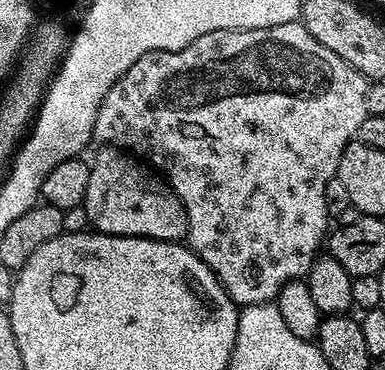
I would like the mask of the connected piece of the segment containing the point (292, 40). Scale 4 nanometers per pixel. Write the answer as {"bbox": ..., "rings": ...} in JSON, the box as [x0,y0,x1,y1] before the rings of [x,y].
{"bbox":[94,21,369,306],"rings":[[[302,21],[277,24],[256,30],[218,30],[205,32],[184,50],[158,50],[149,52],[105,92],[101,108],[97,108],[94,137],[111,148],[126,150],[140,159],[146,160],[156,171],[161,172],[171,191],[181,200],[187,213],[186,245],[217,276],[217,280],[229,292],[236,306],[256,306],[262,302],[274,303],[281,288],[290,282],[306,279],[311,265],[320,257],[319,245],[324,245],[329,234],[327,213],[327,185],[337,177],[341,164],[341,152],[355,138],[361,120],[368,116],[365,108],[365,92],[369,80],[357,68],[345,64],[337,52],[329,52],[325,44],[317,44],[313,36],[304,28]]]}

